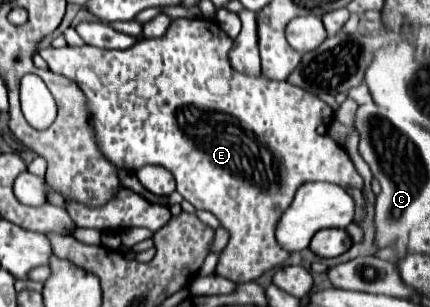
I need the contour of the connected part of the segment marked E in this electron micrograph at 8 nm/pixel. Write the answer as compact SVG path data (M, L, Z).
M173 19L163 37L155 37L155 39L141 37L141 39L137 39L137 43L131 49L99 49L99 47L83 45L83 47L63 47L63 49L41 49L39 55L49 63L49 69L53 73L75 81L77 87L83 91L85 105L87 105L87 111L91 115L91 125L93 125L93 131L95 131L97 147L99 147L99 151L103 153L105 159L109 159L119 169L127 169L127 171L137 171L143 165L163 165L165 169L169 169L173 173L175 183L177 183L177 191L183 195L183 199L187 199L195 209L205 209L205 211L213 213L219 219L221 227L229 231L229 243L219 255L219 263L217 263L215 273L221 275L221 277L227 277L235 283L247 283L247 281L255 281L257 277L261 277L269 269L281 267L285 263L285 259L289 257L289 253L285 253L285 249L281 249L277 245L275 225L281 219L281 213L285 213L285 209L291 205L297 189L303 183L307 183L307 181L327 181L327 183L335 183L339 187L363 189L363 179L357 173L357 169L353 167L353 161L349 159L349 155L333 139L317 133L317 127L325 125L327 123L325 119L329 115L333 115L329 105L325 101L321 101L317 95L311 95L309 91L297 89L295 85L289 85L285 81L269 81L263 75L249 77L249 75L243 75L243 73L237 73L237 71L227 73L229 43L233 43L233 41L223 33L219 23L215 23L215 21Z

